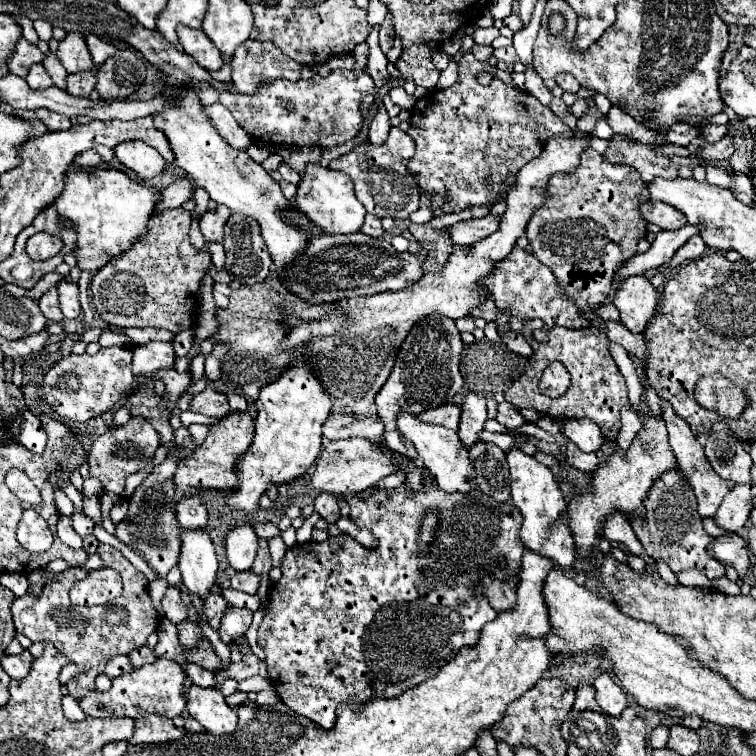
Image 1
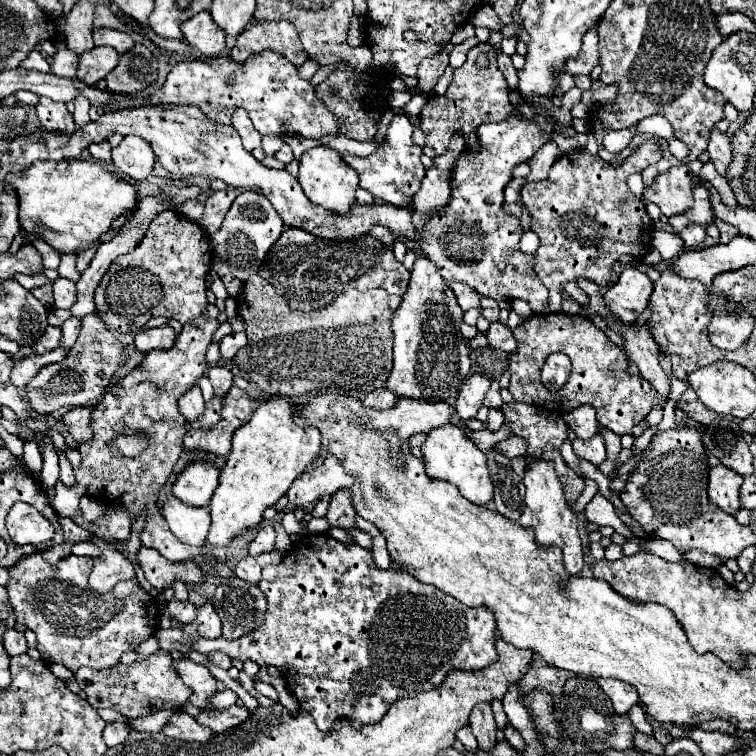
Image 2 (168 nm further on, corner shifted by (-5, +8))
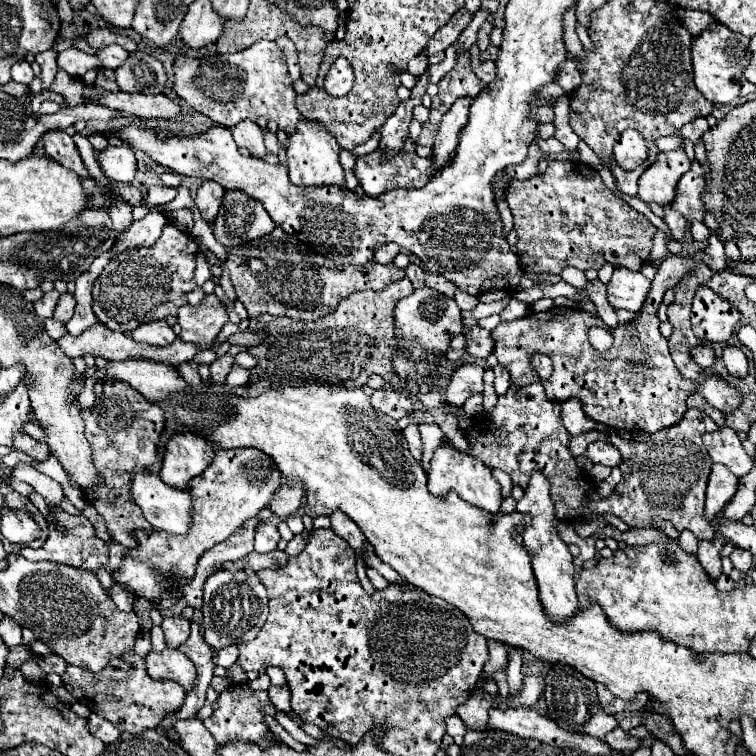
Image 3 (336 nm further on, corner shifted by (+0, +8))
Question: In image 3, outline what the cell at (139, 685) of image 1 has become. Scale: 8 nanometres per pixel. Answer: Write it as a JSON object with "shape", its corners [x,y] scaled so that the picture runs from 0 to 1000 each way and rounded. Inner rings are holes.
{"shape":[[[164,865],[148,870],[143,881],[127,892],[111,889],[111,884],[90,881],[82,892],[85,910],[122,942],[146,952],[159,968],[185,971],[196,963],[206,963],[214,950],[225,942],[233,942],[243,931],[246,913],[233,902],[201,899],[190,886],[190,870],[185,865]]]}

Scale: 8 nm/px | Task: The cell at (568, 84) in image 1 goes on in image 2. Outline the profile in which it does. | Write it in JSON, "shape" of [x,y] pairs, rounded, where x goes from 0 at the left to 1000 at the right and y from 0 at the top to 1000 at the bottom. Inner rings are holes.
{"shape":[[[787,37],[779,40],[774,45],[774,53],[771,53],[771,66],[766,69],[763,77],[753,77],[747,82],[747,93],[755,98],[755,101],[766,101],[766,98],[774,98],[779,101],[784,95],[784,90],[790,87],[790,42]]]}

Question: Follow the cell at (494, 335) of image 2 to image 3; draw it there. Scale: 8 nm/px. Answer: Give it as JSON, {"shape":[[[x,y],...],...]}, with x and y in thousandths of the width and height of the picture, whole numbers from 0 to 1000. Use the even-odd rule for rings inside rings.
{"shape":[[[614,434],[611,437],[614,447],[616,447],[616,466],[627,474],[643,474],[646,468],[651,468],[651,444],[646,437],[640,434]]]}

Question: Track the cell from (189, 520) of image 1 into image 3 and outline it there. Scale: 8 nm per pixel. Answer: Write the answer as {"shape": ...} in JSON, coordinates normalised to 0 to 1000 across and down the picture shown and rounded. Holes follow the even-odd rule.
{"shape":[[[254,571],[230,574],[217,593],[212,632],[230,646],[246,646],[249,638],[267,627],[283,608],[283,593],[278,585]]]}

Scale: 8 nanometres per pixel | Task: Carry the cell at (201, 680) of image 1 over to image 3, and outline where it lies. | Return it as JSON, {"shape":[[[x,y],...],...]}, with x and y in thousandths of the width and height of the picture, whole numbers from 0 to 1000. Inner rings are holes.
{"shape":[[[302,854],[283,865],[283,878],[296,881],[296,884],[304,884],[312,873],[315,873],[315,854]]]}

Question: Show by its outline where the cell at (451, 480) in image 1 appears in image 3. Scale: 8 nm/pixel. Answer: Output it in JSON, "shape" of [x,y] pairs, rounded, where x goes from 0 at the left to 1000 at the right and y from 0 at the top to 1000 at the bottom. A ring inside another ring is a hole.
{"shape":[[[593,587],[593,590],[579,590],[577,593],[569,614],[571,614],[571,619],[566,624],[566,648],[574,656],[587,659],[587,656],[593,656],[595,648],[601,648],[619,667],[624,667],[624,669],[630,669],[630,672],[635,672],[646,680],[659,680],[661,667],[664,667],[661,640],[651,630],[651,622],[640,611],[635,611],[635,608],[630,608],[630,606],[624,606],[624,603],[619,603],[619,601],[603,595],[601,590]]]}

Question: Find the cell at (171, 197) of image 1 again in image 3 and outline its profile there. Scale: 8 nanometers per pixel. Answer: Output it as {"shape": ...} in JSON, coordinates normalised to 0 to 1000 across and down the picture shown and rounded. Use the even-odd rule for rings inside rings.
{"shape":[[[82,389],[79,397],[77,397],[77,402],[74,402],[74,410],[71,410],[71,423],[87,429],[95,421],[95,415],[98,415],[98,405],[101,405],[98,392]]]}

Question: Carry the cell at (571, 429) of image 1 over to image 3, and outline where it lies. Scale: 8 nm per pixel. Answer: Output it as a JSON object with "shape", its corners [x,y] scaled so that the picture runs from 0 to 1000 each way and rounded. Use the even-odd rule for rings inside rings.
{"shape":[[[751,526],[741,532],[741,556],[757,577],[778,571],[778,569],[788,569],[788,558],[772,548],[765,526]]]}

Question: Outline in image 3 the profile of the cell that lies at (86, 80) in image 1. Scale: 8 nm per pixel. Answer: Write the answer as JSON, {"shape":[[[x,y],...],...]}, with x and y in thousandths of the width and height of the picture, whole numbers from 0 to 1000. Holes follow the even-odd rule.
{"shape":[[[140,61],[140,63],[132,63],[130,66],[130,77],[135,79],[135,90],[148,90],[153,93],[156,87],[164,85],[164,79],[169,77],[172,71],[159,63],[159,61]]]}

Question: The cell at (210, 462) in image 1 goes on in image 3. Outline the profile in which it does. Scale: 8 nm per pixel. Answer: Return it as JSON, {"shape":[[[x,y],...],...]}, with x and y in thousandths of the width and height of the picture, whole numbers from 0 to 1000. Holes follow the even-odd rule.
{"shape":[[[310,481],[304,495],[302,495],[302,500],[299,500],[299,508],[302,511],[323,511],[328,503],[331,503],[331,489]]]}

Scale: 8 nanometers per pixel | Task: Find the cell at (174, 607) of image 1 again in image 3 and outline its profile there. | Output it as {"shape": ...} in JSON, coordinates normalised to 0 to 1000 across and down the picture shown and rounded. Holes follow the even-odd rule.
{"shape":[[[241,815],[217,817],[214,833],[217,833],[220,854],[235,857],[241,849],[246,849],[246,844],[249,844],[249,839],[251,839],[251,820],[246,820],[246,817],[241,817]]]}

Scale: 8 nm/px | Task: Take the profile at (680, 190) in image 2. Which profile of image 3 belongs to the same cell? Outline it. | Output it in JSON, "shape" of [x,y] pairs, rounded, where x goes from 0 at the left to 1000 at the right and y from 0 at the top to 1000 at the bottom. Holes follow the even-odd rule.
{"shape":[[[905,196],[889,201],[870,201],[868,214],[854,222],[844,238],[844,262],[852,267],[868,267],[873,272],[886,270],[894,257],[894,241],[913,222],[913,209]]]}

